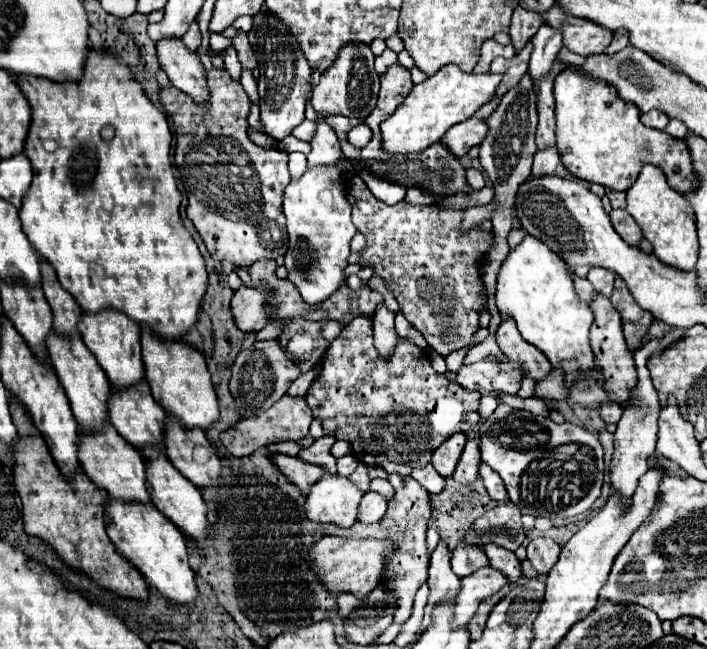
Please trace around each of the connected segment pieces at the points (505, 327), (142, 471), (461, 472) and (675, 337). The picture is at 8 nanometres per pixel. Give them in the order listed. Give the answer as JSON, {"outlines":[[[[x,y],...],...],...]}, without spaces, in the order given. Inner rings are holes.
{"outlines":[[[[501,318],[501,324],[497,328],[497,344],[501,352],[509,356],[509,360],[517,362],[533,380],[541,380],[549,374],[549,360],[545,360],[539,348],[533,348],[533,344],[521,338],[517,326],[513,324],[513,318]]],[[[107,424],[107,428],[103,428],[101,432],[83,432],[83,428],[79,428],[81,434],[81,444],[79,444],[79,462],[83,472],[89,476],[89,480],[105,490],[109,494],[109,498],[113,500],[125,500],[125,502],[143,502],[149,504],[149,490],[147,490],[147,466],[145,460],[141,458],[141,454],[125,440],[121,440],[121,436],[117,434],[117,430]]],[[[467,438],[467,444],[463,448],[463,454],[457,462],[457,468],[453,472],[453,480],[459,484],[469,484],[477,478],[479,472],[479,450],[477,450],[477,438]]],[[[671,326],[669,332],[665,332],[665,336],[661,338],[653,338],[649,342],[643,344],[641,350],[635,352],[635,368],[637,368],[637,386],[631,390],[631,398],[627,404],[623,404],[623,416],[617,422],[617,432],[615,432],[615,454],[613,454],[613,462],[611,462],[611,486],[613,490],[621,492],[623,500],[629,500],[637,488],[639,478],[647,472],[649,468],[649,458],[655,454],[655,440],[657,440],[657,416],[661,410],[657,392],[651,384],[649,378],[649,370],[647,370],[647,360],[653,354],[661,354],[663,350],[667,350],[669,346],[673,346],[675,342],[681,340],[681,336],[685,334],[685,328],[679,326]]]]}

